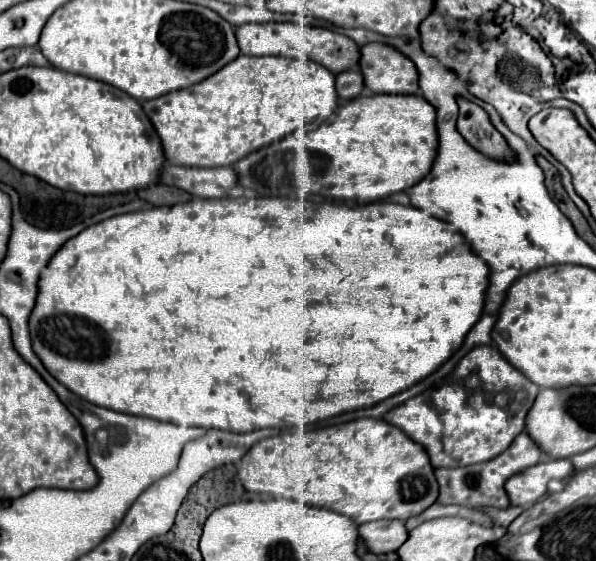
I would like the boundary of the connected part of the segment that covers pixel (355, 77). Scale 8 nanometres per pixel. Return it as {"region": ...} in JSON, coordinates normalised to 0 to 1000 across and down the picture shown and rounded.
{"region":[[[596,123],[596,127],[582,127],[582,130],[569,130],[565,134],[565,166],[569,176],[596,176],[609,166],[612,148],[609,148],[609,134]]]}

